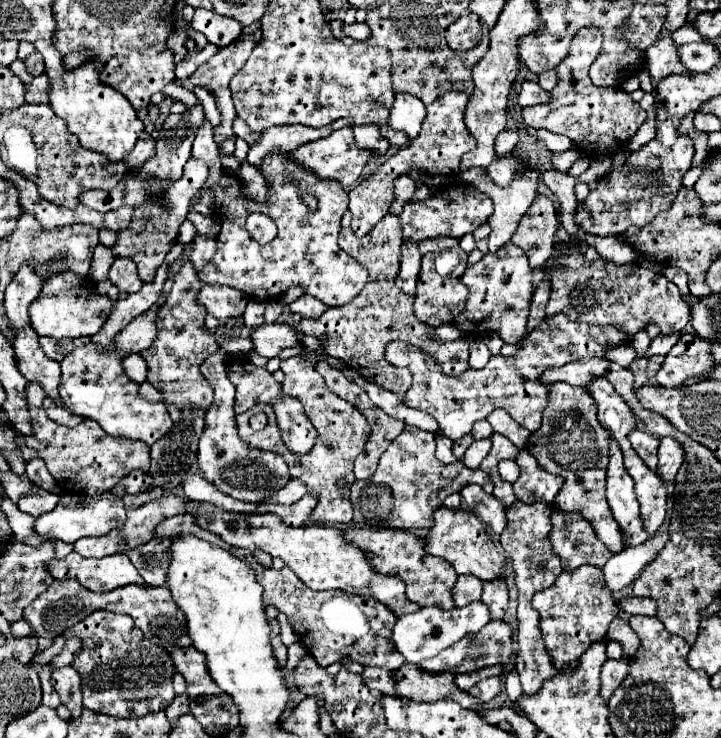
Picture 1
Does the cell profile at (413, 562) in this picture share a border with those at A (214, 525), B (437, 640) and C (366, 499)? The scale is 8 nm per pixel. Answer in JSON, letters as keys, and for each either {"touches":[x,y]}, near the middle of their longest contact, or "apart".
{"A":{"touches":[378,570]},"B":{"touches":[438,607]},"C":{"touches":[378,528]}}

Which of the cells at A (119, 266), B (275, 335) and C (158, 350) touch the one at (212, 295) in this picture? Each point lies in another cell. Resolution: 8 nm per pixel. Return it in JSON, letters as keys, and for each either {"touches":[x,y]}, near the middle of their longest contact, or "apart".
{"A":"apart","B":"apart","C":{"touches":[197,301]}}

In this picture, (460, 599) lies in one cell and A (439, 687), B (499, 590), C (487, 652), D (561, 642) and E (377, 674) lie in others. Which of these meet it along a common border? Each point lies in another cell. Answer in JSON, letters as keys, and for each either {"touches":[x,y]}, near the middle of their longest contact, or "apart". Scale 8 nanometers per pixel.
{"A":"apart","B":{"touches":[481,590]},"C":"apart","D":"apart","E":"apart"}

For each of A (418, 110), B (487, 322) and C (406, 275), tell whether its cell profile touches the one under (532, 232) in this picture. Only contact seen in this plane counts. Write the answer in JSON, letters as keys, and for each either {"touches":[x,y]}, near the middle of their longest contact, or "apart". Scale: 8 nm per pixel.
{"A":"apart","B":{"touches":[522,251]},"C":"apart"}

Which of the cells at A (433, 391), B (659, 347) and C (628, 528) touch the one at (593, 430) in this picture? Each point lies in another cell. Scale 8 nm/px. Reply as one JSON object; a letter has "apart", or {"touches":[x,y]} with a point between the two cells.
{"A":{"touches":[542,410]},"B":"apart","C":{"touches":[607,499]}}

